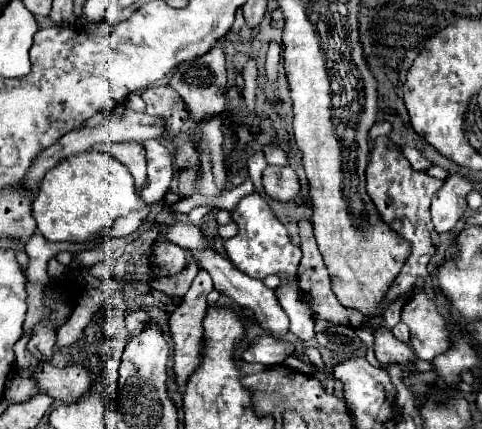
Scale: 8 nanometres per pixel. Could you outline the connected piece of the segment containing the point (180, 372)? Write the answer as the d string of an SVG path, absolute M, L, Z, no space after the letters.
M199 270L189 292L183 296L183 302L177 306L177 310L169 318L169 334L173 338L173 374L175 374L179 392L183 392L191 374L199 366L199 350L201 350L201 340L203 340L203 318L207 312L207 294L211 290L213 290L211 276L205 270Z

